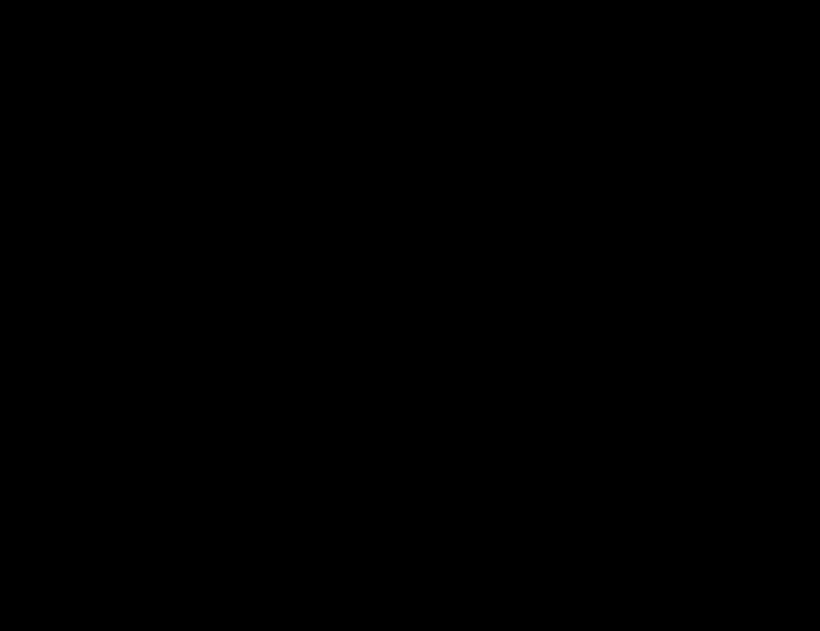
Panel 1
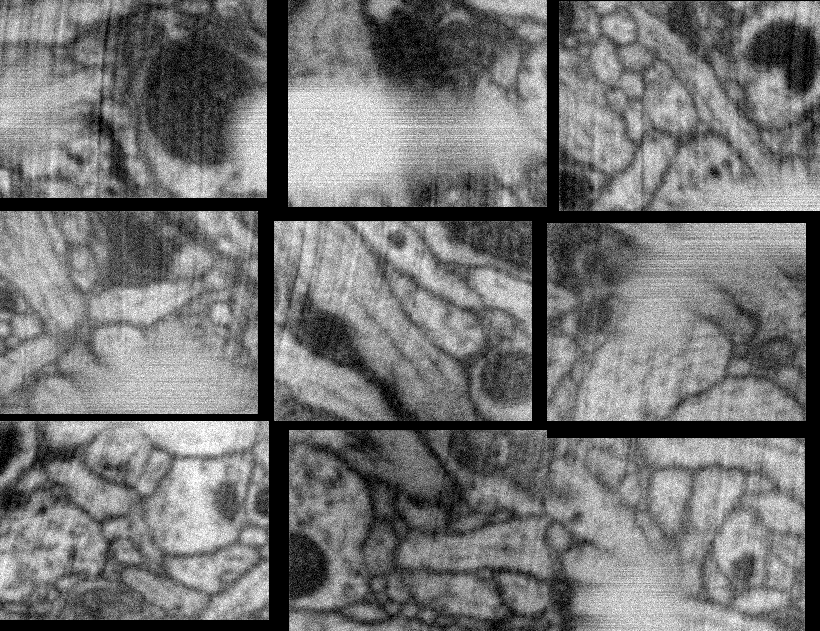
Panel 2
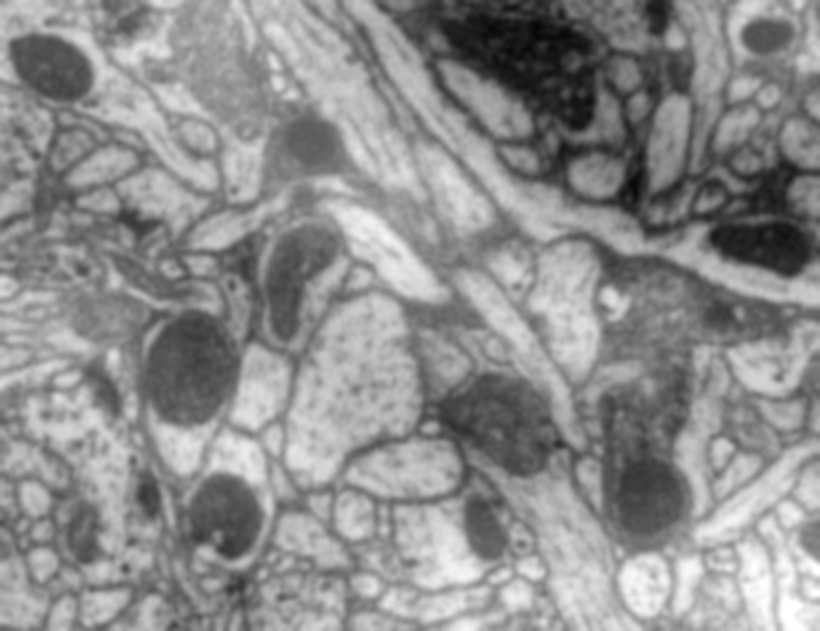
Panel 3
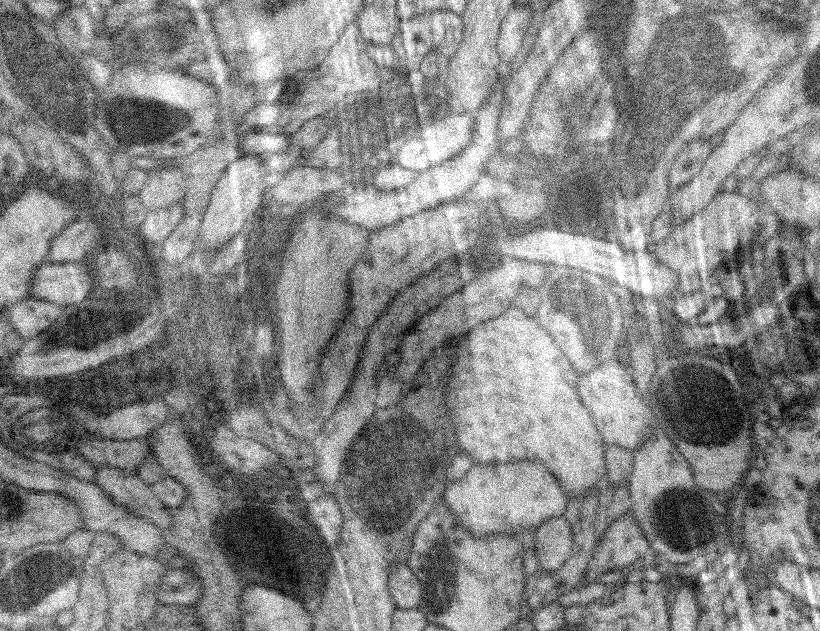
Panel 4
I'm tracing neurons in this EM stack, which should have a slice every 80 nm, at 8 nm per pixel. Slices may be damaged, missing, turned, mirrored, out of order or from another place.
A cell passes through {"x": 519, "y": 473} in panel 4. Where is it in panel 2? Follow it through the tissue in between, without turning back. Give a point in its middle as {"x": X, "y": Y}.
{"x": 738, "y": 410}

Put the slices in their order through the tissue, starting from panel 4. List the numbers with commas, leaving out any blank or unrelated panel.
4, 3, 2

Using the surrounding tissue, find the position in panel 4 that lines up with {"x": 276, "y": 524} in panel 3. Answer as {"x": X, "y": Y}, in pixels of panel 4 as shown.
{"x": 634, "y": 534}

